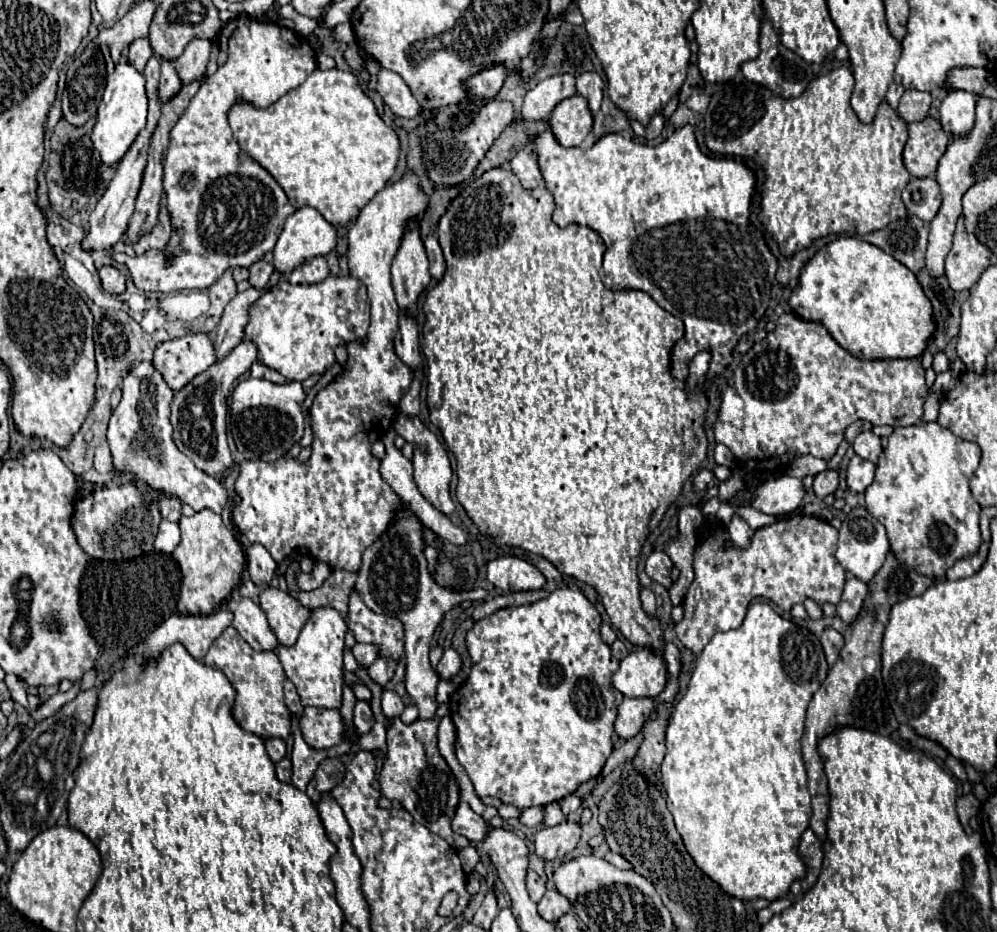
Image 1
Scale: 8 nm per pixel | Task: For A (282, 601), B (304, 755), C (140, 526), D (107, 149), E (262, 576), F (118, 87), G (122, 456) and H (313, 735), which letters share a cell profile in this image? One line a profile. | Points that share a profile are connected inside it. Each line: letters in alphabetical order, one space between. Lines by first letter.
A
B
C
D F
E
G
H

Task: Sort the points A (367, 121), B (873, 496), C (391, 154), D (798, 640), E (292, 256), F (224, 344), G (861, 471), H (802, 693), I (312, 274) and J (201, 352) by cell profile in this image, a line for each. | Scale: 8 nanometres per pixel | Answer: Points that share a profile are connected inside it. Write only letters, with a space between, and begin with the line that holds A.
A C
B
D H
E
F
G
I
J

